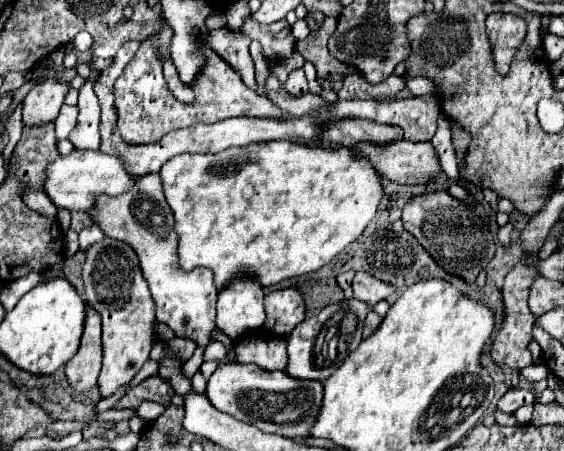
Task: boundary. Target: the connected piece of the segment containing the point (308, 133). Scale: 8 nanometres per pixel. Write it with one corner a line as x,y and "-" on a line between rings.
127,41
115,55
113,65
103,69
97,83
95,83
95,95
99,97
99,105
101,109
101,125
99,125
99,133
101,133
101,147
99,151
107,153
107,155
115,155
117,159
121,159
121,163
125,165
125,169
129,171
129,175
141,177
147,173
157,173
163,163
179,153
217,153
223,151
225,147
233,147
233,145
249,145
249,143
257,143
257,141
275,141
275,139
287,139
287,141
295,141
295,139
319,139
319,129
315,125
317,115
313,117
305,117
305,119
289,119
289,123
277,123
275,119
225,119
213,124
199,123
197,127
181,128
173,133
168,133
161,137
155,143
147,143
147,145
131,145
125,143
117,131
117,109
115,109
115,97
113,97
113,85
117,81
117,77
121,75
123,67
129,63
129,59
133,57
133,49
137,49
139,43
137,41

